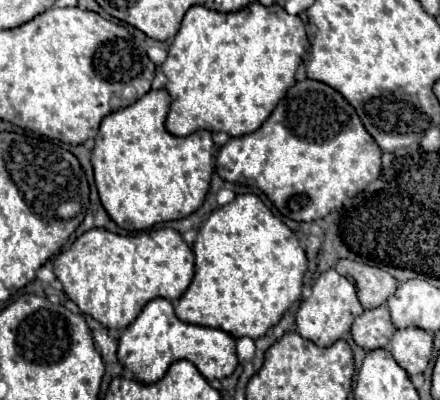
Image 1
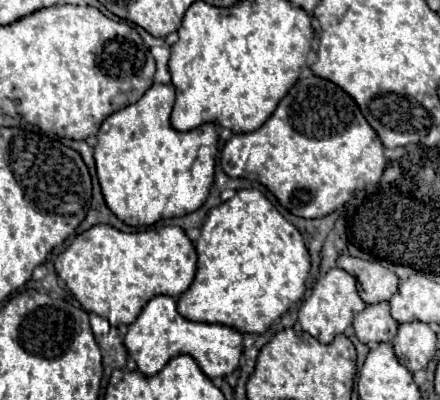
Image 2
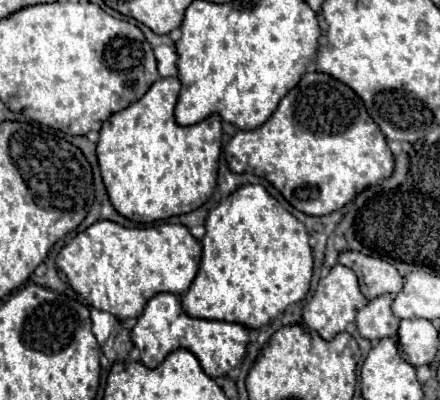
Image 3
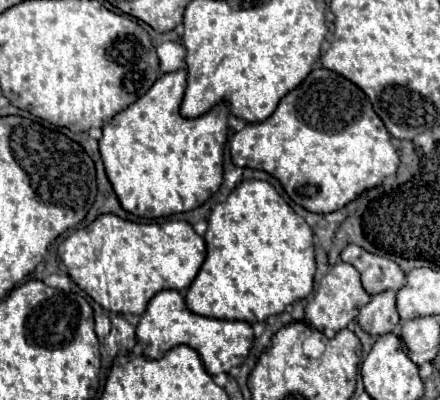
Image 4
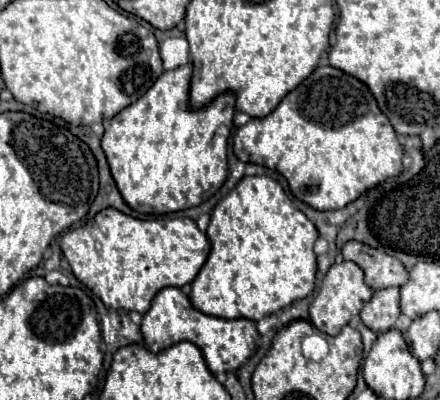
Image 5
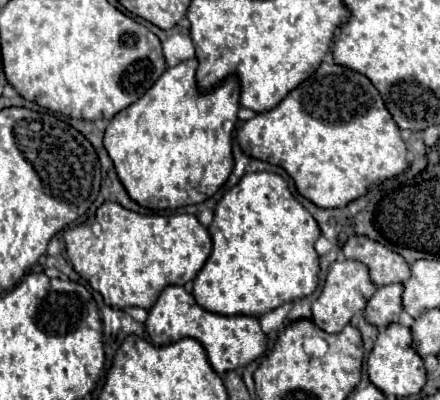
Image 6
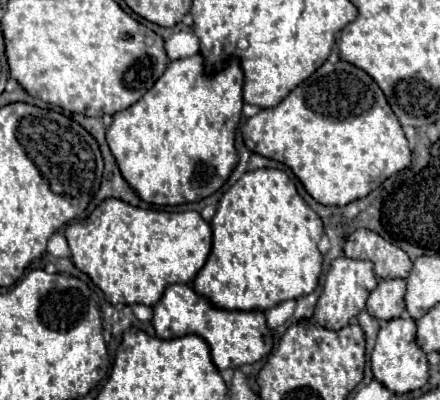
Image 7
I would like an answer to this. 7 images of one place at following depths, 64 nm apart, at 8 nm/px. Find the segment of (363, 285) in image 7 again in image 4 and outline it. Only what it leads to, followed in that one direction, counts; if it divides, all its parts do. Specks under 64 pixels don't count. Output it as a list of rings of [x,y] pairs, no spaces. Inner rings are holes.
[[[338,262],[330,268],[330,272],[320,280],[318,292],[314,294],[314,298],[310,300],[310,304],[306,306],[306,320],[310,326],[314,326],[316,330],[320,330],[326,338],[336,336],[342,328],[348,326],[350,320],[356,318],[358,308],[362,308],[364,304],[368,304],[370,294],[362,288],[360,282],[360,274],[352,264],[346,262]]]

